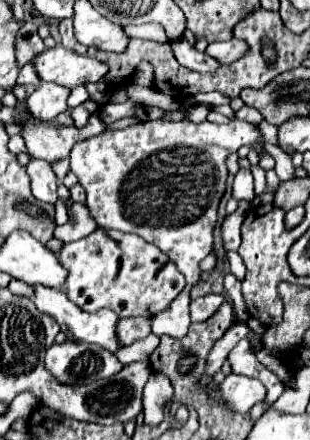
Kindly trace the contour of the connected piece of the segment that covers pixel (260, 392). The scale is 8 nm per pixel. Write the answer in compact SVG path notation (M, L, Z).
M227 375L219 385L221 399L225 407L233 413L247 413L255 403L261 403L265 397L265 387L261 381L245 375Z

